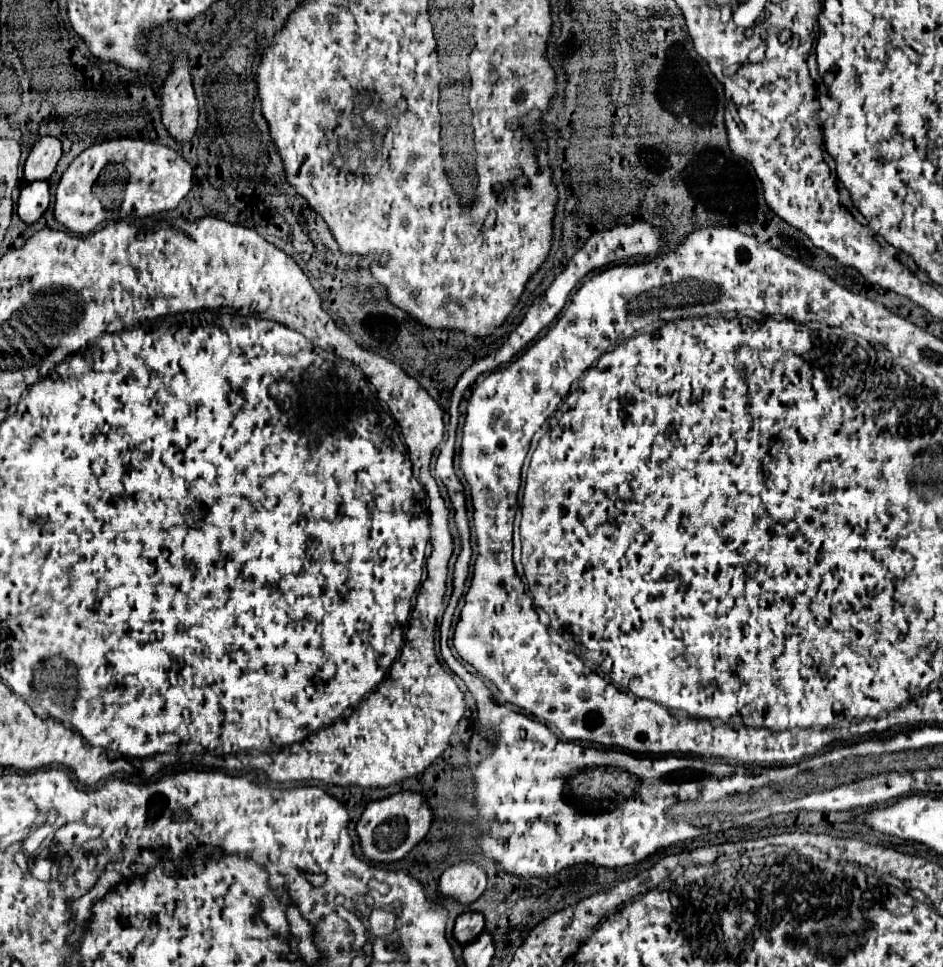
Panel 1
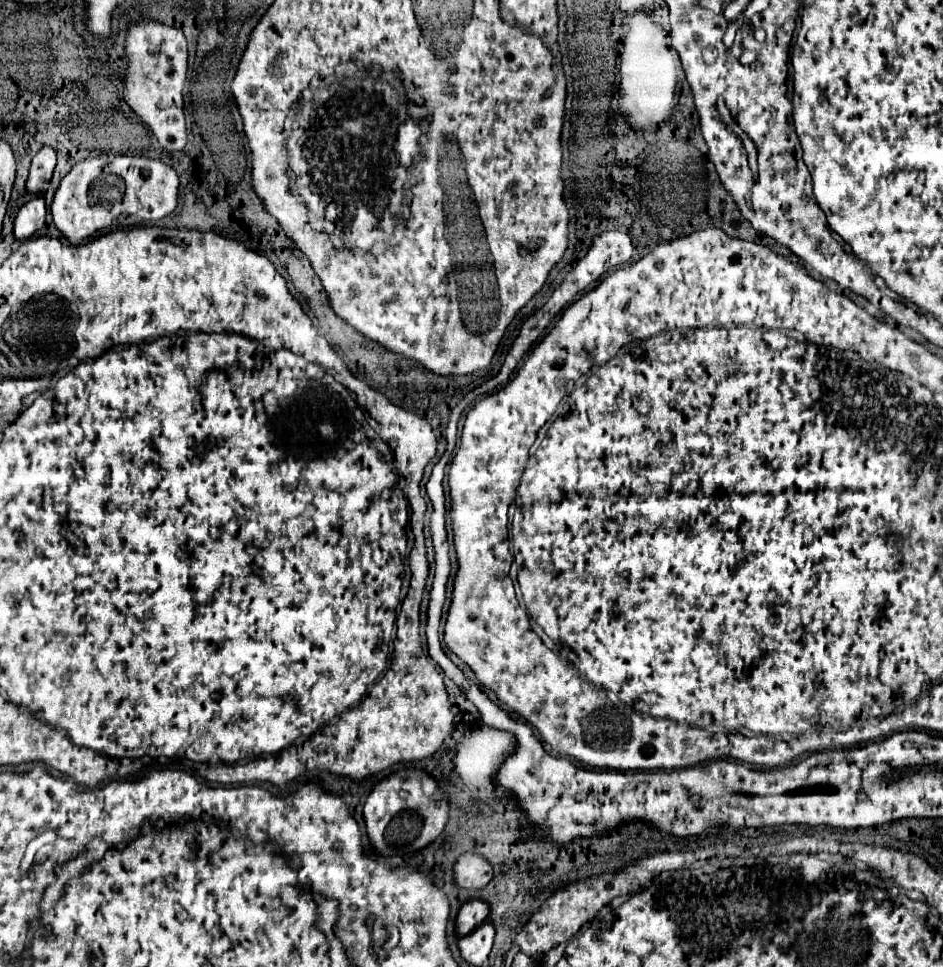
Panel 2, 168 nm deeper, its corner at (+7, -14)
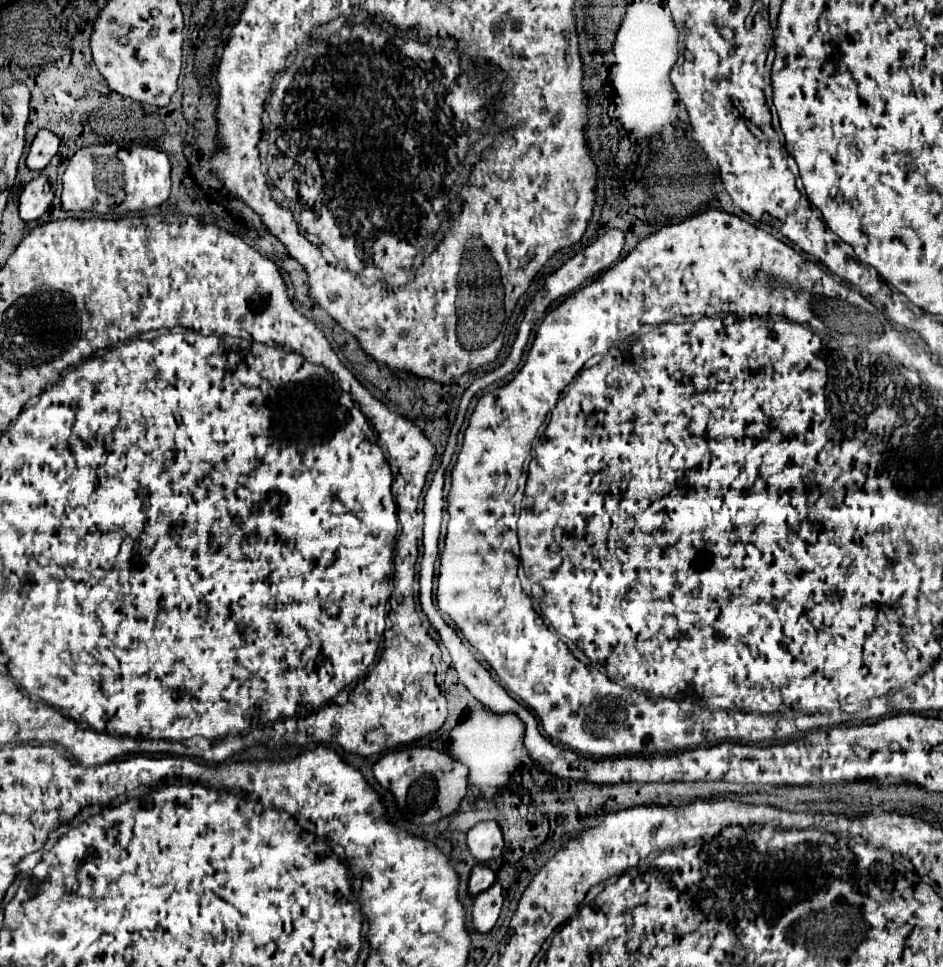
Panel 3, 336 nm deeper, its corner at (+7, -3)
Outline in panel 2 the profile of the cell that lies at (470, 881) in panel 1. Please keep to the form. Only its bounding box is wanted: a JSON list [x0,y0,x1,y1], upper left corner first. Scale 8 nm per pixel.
[455,853,493,889]

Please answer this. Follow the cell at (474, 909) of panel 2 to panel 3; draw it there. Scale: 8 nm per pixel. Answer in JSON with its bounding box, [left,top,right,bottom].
[467,864,497,896]

